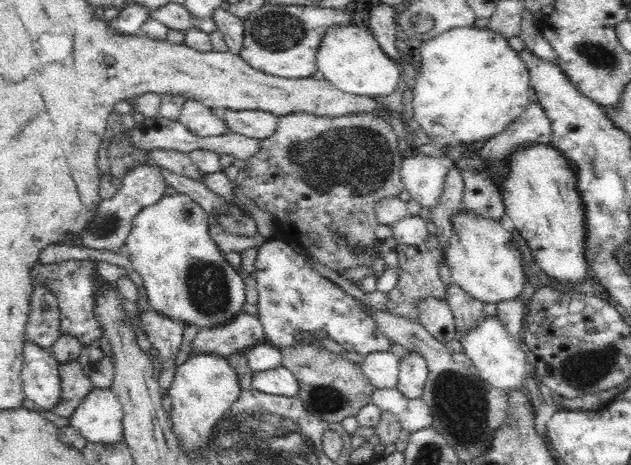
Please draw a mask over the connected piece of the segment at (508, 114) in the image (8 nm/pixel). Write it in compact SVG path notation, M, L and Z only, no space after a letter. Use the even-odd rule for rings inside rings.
M473 27L455 28L440 33L436 38L423 41L420 48L421 66L416 74L412 93L413 120L443 151L453 146L482 145L501 134L515 122L529 106L530 74L517 50L509 47L505 37Z

